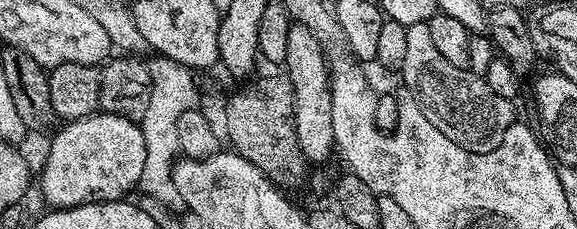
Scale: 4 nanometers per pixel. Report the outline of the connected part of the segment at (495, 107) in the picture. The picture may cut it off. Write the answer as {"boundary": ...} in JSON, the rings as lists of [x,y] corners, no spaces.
{"boundary":[[[415,23],[407,28],[405,59],[401,66],[406,94],[429,117],[432,125],[437,125],[449,141],[469,153],[489,153],[501,145],[501,137],[516,122],[517,115],[511,106],[512,100],[497,97],[489,89],[486,78],[475,75],[466,67],[449,65],[429,38],[426,23]]]}

